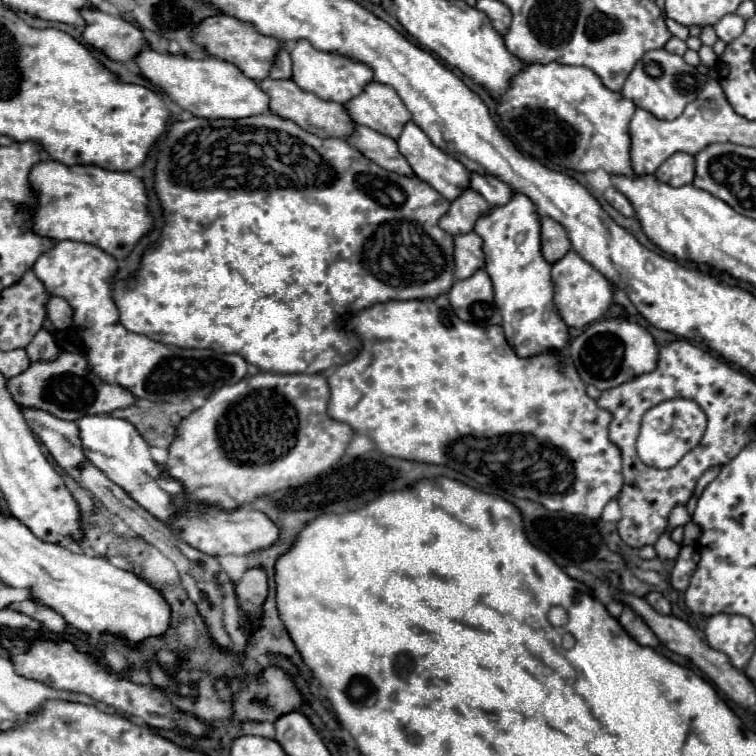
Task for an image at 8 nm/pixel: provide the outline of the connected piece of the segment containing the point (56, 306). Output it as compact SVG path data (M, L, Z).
M51 296L49 302L47 302L47 318L51 320L51 324L53 324L57 330L71 328L71 324L73 324L71 306L69 306L63 298Z

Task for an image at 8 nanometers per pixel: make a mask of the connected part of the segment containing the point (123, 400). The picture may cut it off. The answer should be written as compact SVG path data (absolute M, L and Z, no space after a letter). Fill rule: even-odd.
M65 350L55 362L33 362L25 372L9 378L7 388L19 406L35 406L61 420L79 420L85 414L109 414L137 404L137 398L127 388L99 380L83 354Z

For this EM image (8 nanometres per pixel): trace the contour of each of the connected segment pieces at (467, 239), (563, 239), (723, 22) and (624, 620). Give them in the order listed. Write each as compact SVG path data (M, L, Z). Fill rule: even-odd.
M475 232L453 236L453 258L455 258L455 278L467 278L477 268L483 268L481 238Z
M541 218L541 252L547 262L557 262L571 250L571 240L567 240L567 230L551 220Z
M727 14L715 24L715 32L717 32L719 40L723 40L727 44L731 40L735 40L743 32L743 28L745 28L745 20L739 18L737 14Z
M623 610L623 614L619 616L619 624L623 626L623 630L633 638L637 640L641 646L649 646L649 648L657 648L659 646L659 640L655 638L655 634L647 628L647 624L635 616L633 610Z

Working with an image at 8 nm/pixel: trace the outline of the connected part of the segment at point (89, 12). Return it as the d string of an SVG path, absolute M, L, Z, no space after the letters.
M83 8L81 16L85 20L83 40L111 60L133 60L141 50L143 34L127 20L115 18L97 8Z

